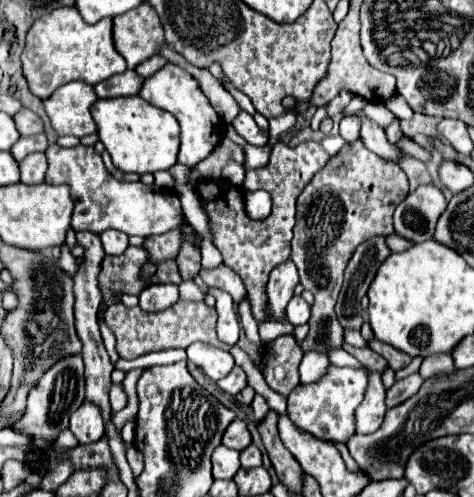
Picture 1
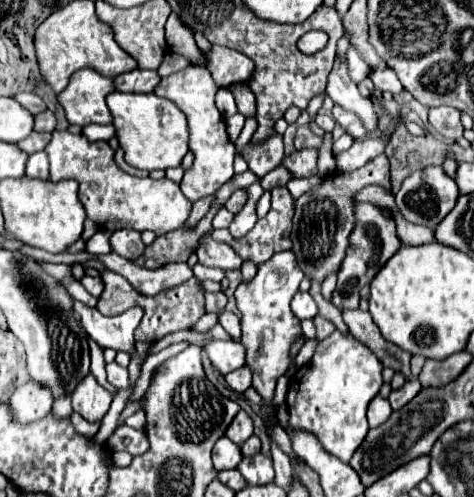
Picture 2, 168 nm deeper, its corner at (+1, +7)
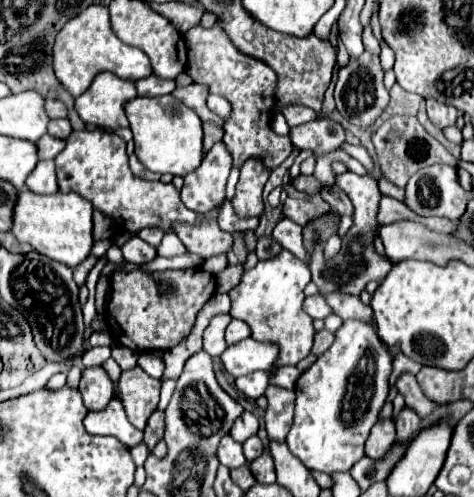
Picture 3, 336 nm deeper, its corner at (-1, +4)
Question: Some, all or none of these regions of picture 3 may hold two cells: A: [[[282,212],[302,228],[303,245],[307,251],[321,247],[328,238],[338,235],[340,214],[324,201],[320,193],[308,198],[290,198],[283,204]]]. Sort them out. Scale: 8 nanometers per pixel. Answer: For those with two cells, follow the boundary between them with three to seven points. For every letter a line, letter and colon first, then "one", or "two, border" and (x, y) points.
A: two, border (333, 209), (309, 219), (301, 227)

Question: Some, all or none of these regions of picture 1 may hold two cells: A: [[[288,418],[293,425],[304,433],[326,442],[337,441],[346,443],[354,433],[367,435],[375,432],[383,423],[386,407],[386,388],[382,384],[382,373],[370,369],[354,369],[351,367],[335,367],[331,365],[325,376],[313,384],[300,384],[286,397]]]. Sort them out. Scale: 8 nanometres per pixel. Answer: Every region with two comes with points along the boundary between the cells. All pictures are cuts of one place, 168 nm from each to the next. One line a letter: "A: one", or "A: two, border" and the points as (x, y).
A: two, border (365, 370), (368, 374), (367, 383), (360, 404), (353, 414), (355, 432)

